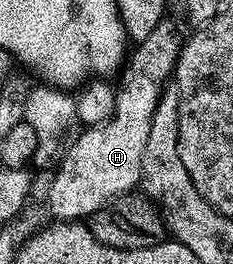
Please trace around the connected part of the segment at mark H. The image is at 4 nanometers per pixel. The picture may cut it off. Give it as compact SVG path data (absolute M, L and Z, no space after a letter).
M164 21L148 33L129 52L128 62L121 68L122 84L114 92L114 113L103 123L82 129L74 144L66 151L50 188L46 203L53 218L58 221L82 221L94 215L105 203L116 196L133 192L142 182L140 157L144 157L144 141L152 125L152 113L162 96L162 90L171 82L178 63L180 38Z

